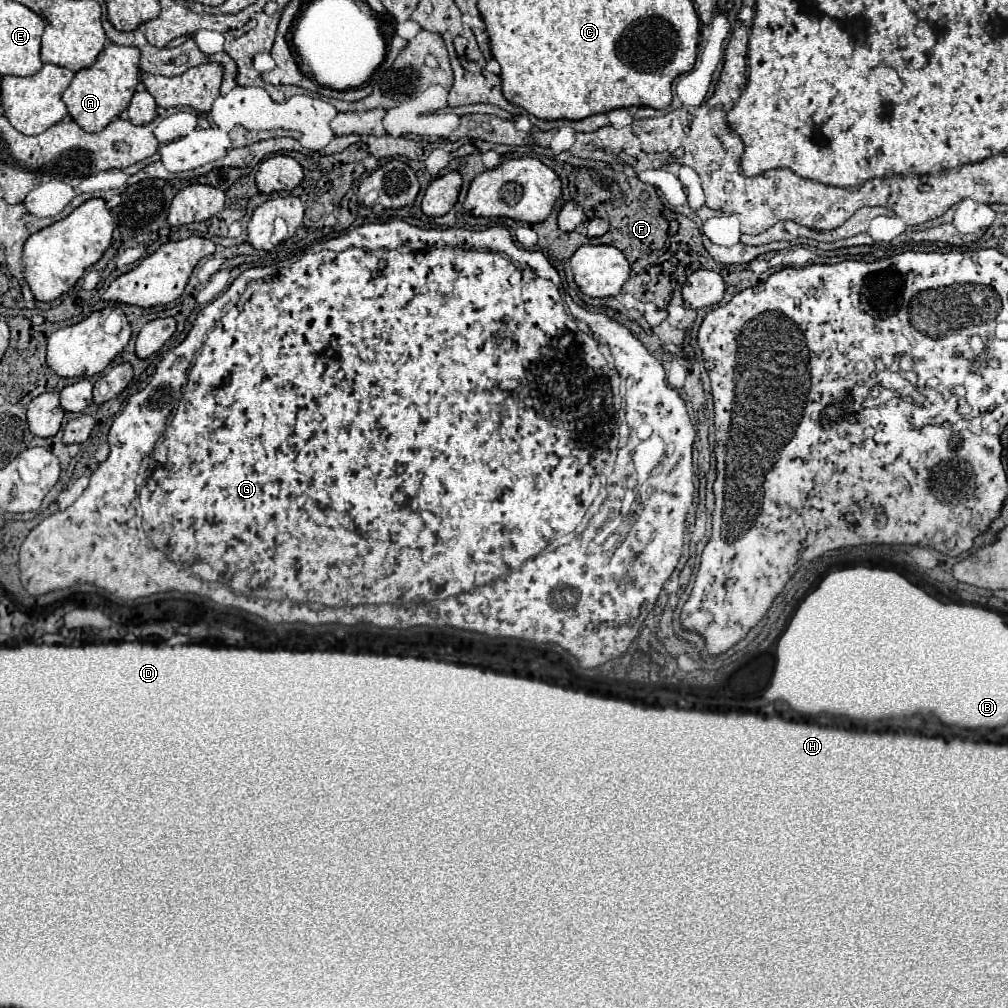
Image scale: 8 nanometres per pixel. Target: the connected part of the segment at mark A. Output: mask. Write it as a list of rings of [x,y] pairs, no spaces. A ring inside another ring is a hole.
[[[107,44],[93,66],[75,74],[69,88],[63,92],[63,102],[69,116],[87,132],[101,132],[111,118],[119,116],[131,102],[131,96],[139,84],[139,50],[135,46]]]

